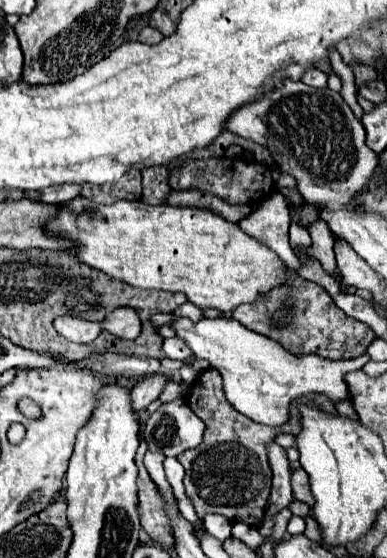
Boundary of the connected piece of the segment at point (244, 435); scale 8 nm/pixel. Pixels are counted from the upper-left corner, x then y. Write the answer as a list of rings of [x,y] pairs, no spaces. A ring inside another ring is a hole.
[[[217,369],[203,371],[199,379],[189,387],[185,401],[207,425],[203,443],[177,457],[179,463],[185,467],[183,485],[195,505],[197,515],[203,519],[209,513],[219,513],[231,521],[241,521],[247,525],[261,523],[271,491],[271,467],[267,461],[267,445],[279,433],[293,433],[293,436],[297,436],[301,429],[299,423],[281,425],[273,429],[253,423],[251,419],[239,415],[237,411],[233,411],[233,407],[229,407],[229,403],[225,403],[221,375]]]

